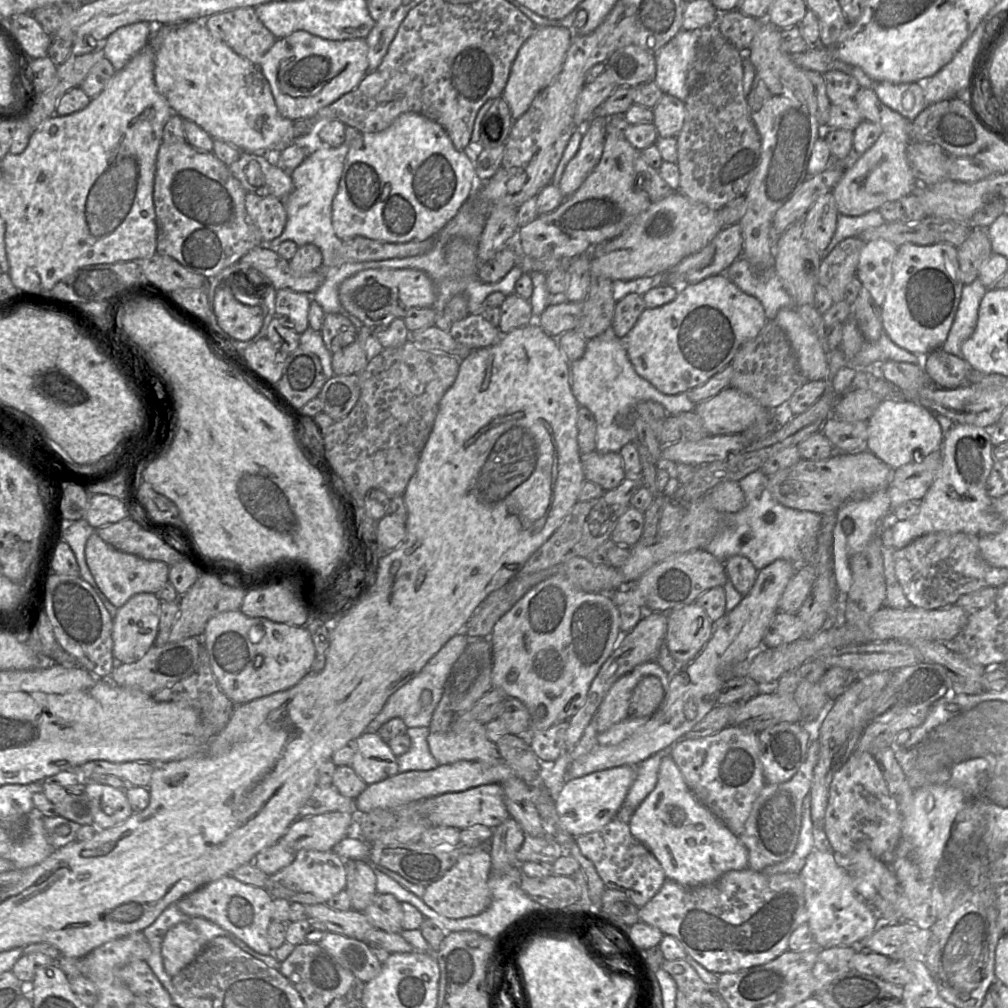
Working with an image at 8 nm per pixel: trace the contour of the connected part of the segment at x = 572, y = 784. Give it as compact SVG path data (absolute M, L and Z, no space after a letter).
M624 765L567 779L556 799L559 828L572 838L594 832L612 821L635 779L635 766Z

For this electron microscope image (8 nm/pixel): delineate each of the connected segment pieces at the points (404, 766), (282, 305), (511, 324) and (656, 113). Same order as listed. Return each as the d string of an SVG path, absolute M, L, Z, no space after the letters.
M408 728L406 735L410 737L411 747L408 752L397 757L398 771L403 773L408 771L436 769L439 763L429 749L429 728Z
M290 289L277 290L275 297L275 313L283 316L292 323L292 329L302 334L308 327L308 312L311 295L295 292Z
M515 293L508 295L499 308L499 330L501 334L507 334L535 321L530 300L524 299Z
M664 94L652 109L653 124L658 137L677 137L681 131L685 118L683 101L669 94Z

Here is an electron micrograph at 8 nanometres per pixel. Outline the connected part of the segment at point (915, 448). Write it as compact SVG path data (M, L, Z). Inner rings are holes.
M905 399L882 400L867 423L867 451L892 469L941 450L945 435L933 412Z

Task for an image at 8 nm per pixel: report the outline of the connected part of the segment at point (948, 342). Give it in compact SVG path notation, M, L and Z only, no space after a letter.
M976 278L971 284L963 286L953 323L940 349L962 358L962 344L971 337L976 329L980 302L986 291L987 288L979 278Z

